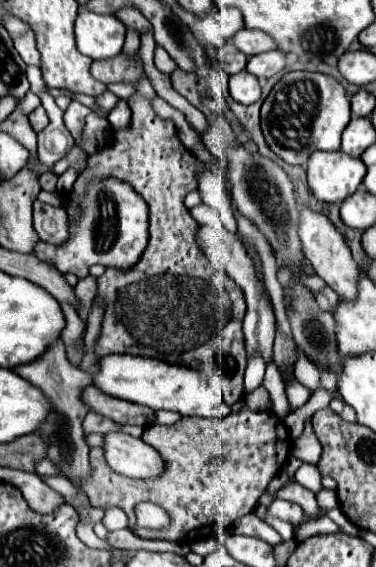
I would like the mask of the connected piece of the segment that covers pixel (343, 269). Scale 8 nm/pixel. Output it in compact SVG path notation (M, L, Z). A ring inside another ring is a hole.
M300 208L300 240L304 246L304 256L312 264L314 272L346 302L356 300L356 286L360 278L360 266L352 258L342 234L332 226L324 214L316 214L308 208Z

